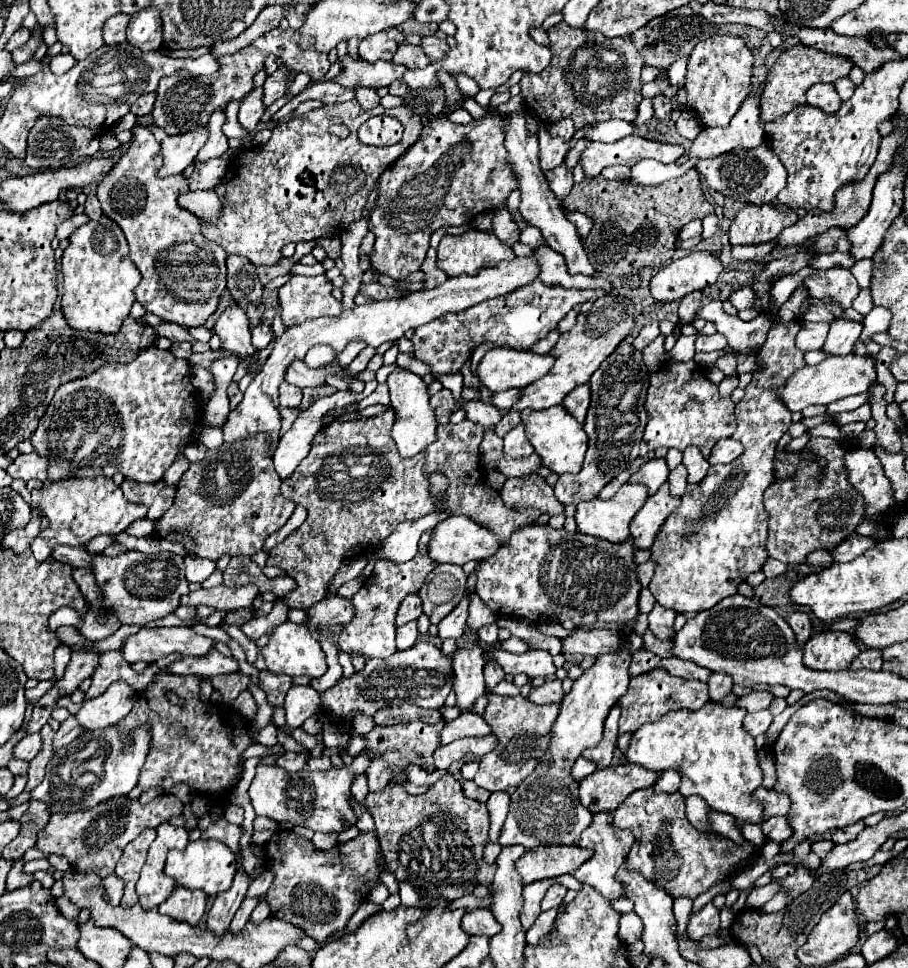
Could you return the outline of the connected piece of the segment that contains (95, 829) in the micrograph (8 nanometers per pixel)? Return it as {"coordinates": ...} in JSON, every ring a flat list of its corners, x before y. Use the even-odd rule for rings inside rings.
{"coordinates":[[159,795,149,803,141,805,137,799,111,797,101,801,95,807,79,809,75,813,55,813,49,819,49,825,37,835,37,849,43,853,55,853,67,857,69,865,75,871,97,873,99,877,107,877,113,873,123,847,133,841,143,829,157,829,161,823,167,823,171,817,183,813,183,803,175,795]]}

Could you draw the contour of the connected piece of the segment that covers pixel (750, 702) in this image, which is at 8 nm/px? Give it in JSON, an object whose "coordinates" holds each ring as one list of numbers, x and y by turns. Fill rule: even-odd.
{"coordinates":[[753,691,753,693,745,695,745,697,739,697,737,703,735,703,735,707,743,707,743,709,747,709,749,713,753,713,753,711,767,709,771,701,773,701,773,695,771,695,771,693,767,693,767,691,757,691,757,693,755,693,755,691]]}

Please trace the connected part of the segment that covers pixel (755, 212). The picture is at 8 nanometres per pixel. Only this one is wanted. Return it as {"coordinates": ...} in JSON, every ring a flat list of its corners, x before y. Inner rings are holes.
{"coordinates":[[745,205,743,209,737,211,735,219,729,225,729,241,731,245,757,245,757,243,765,243,775,239,785,227,791,227,797,221,797,211,795,209,787,209,787,211,779,211,773,205]]}

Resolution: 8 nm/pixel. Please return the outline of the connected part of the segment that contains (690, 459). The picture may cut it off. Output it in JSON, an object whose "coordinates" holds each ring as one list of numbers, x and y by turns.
{"coordinates":[[697,447,685,449,681,463,687,469,687,483,699,483,705,477,707,469,709,469,707,459,701,455,701,451]]}

